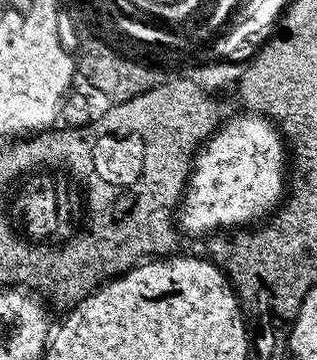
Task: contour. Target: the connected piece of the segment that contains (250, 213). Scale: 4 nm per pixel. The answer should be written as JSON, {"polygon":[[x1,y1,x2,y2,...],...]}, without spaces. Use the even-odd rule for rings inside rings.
{"polygon":[[242,113,236,119,231,119,222,124,216,130,215,134,199,148,195,162,191,169,191,177,187,181,187,190,183,192,181,202,177,207,177,227,180,232,188,231,191,235,203,235,202,237,210,236,212,233,218,233,224,229,238,229,254,224,256,221,262,221,279,206,281,200,285,195,285,175,283,179,283,166,288,166,289,155,285,150,285,140,282,135,279,134,279,128,271,122,270,119,264,119,263,116,254,113]]}

